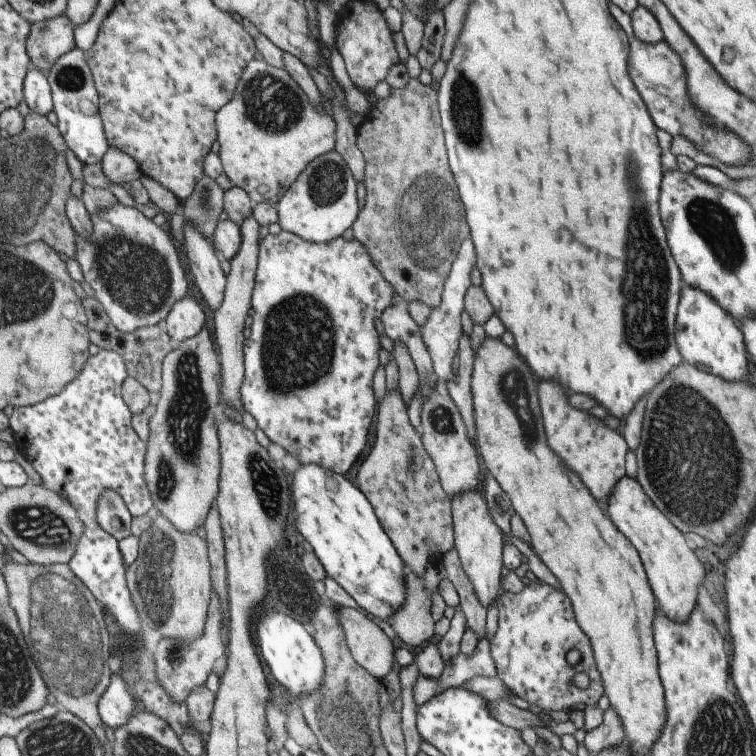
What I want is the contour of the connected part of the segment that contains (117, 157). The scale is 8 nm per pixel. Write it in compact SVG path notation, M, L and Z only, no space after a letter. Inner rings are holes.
M108 146L100 164L105 177L117 186L137 180L141 175L135 162L114 147Z

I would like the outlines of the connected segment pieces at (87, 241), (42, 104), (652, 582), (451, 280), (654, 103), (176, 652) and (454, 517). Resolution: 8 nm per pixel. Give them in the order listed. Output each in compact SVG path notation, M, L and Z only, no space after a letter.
M121 203L89 216L92 226L86 237L72 230L74 259L108 322L123 333L156 325L177 300L189 294L172 237L139 210Z
M31 62L22 83L22 100L29 111L46 115L52 110L50 87L46 74L37 69Z
M628 477L617 480L603 508L613 522L613 526L631 542L637 550L649 588L659 602L659 609L671 622L685 622L693 606L697 586L703 582L703 566L685 543L685 538L667 517L645 496L636 478Z
M468 236L461 242L459 248L457 248L455 260L452 260L449 274L444 279L445 284L443 284L439 306L430 310L427 320L419 326L419 334L421 334L423 344L425 344L425 348L427 348L429 356L431 356L435 378L443 380L443 382L455 380L455 376L457 376L457 372L454 373L451 366L453 357L458 351L459 334L461 334L461 318L459 314L463 310L464 294L470 286L469 276L474 266L475 252L470 237Z
M611 2L607 4L607 8L609 8L611 16L615 18L615 22L619 24L619 28L627 36L627 44L629 44L627 74L633 80L637 92L641 94L654 126L665 130L671 136L683 136L698 151L727 166L749 166L747 162L749 162L751 148L741 138L737 138L733 132L725 130L723 126L707 124L703 114L689 102L689 98L687 98L687 78L685 78L685 70L683 70L681 58L669 48L669 44L663 39L657 40L655 43L645 43L633 38L630 15L623 14Z
M213 590L201 636L195 640L189 640L188 644L179 640L161 638L155 651L149 655L150 660L148 662L155 668L152 675L157 676L159 686L165 690L165 694L171 700L181 704L191 689L203 684L207 675L216 670L218 664L223 661L223 656L226 654L226 642L223 642L223 636L221 636L221 622L223 622L221 606L219 606L217 594Z
M480 488L450 498L450 515L454 536L452 547L459 556L459 562L461 562L461 568L465 572L467 580L471 582L475 598L479 600L479 604L483 608L487 608L498 595L497 592L501 591L499 579L501 578L503 534L497 528L497 524L493 522Z

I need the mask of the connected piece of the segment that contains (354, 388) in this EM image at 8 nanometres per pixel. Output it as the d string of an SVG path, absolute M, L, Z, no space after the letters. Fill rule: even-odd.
M281 230L278 234L267 234L258 242L257 268L254 274L254 284L250 296L250 309L253 314L248 321L249 336L243 340L243 384L239 388L239 400L243 409L251 415L263 434L277 446L297 458L301 464L316 464L333 470L335 474L345 474L357 460L365 446L367 434L372 430L371 418L376 410L376 402L371 390L372 377L379 366L378 353L382 346L379 344L373 322L381 318L383 309L393 303L394 291L390 284L381 276L381 272L375 268L369 254L363 250L363 244L357 240L344 240L337 236L327 242L309 242Z

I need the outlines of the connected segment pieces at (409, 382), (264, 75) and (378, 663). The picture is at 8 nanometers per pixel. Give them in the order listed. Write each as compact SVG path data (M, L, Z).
M393 342L388 348L391 350L393 362L395 362L398 370L398 391L403 404L407 407L415 392L417 392L419 377L407 350L405 350L405 346L401 342Z
M251 59L227 101L214 116L216 140L219 143L218 157L222 171L232 186L241 188L254 203L275 204L291 186L291 182L316 156L335 148L335 122L322 106L313 108L307 102L305 92L287 74L284 68L269 66L265 60Z
M337 607L337 622L355 662L376 680L382 679L393 666L391 640L359 610Z

